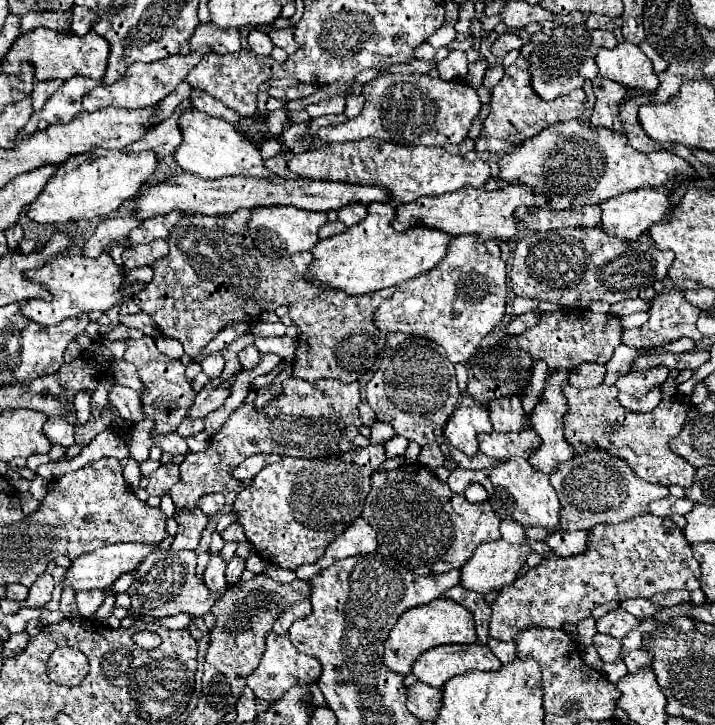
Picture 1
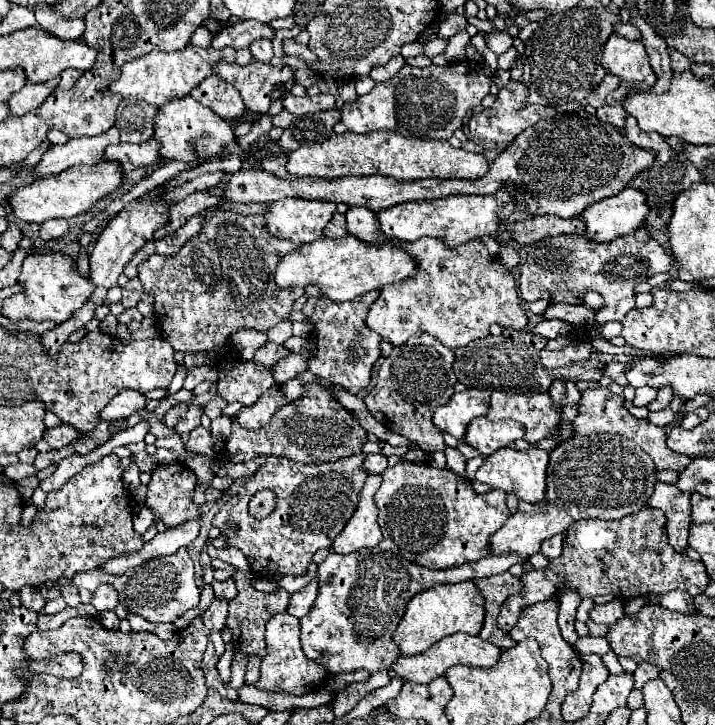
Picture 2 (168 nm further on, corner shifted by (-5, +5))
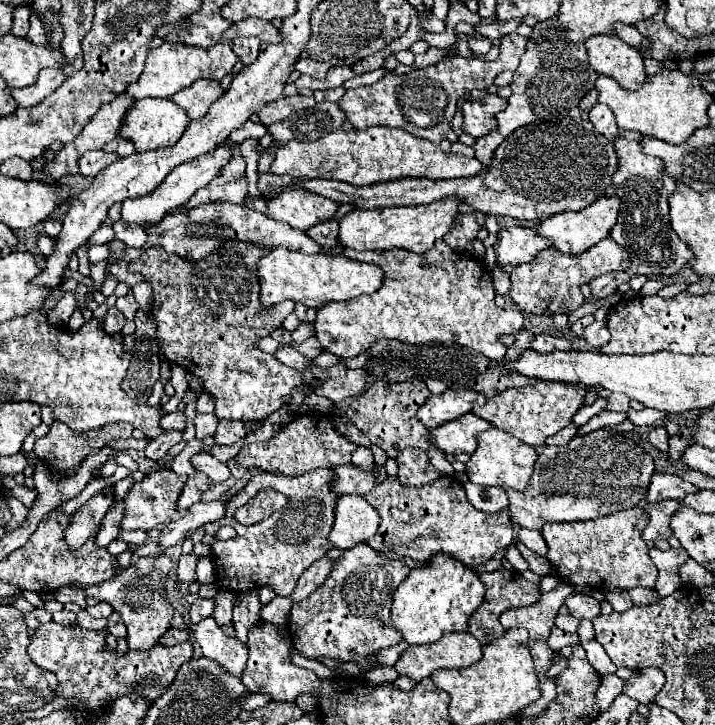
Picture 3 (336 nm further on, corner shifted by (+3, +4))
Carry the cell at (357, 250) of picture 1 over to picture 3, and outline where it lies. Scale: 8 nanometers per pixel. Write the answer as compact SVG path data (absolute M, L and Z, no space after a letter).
M275 247L265 257L259 259L257 277L259 277L259 287L261 287L259 289L259 301L265 307L271 307L271 305L277 305L281 301L291 299L295 303L303 303L305 307L319 309L321 305L331 303L331 301L349 301L349 299L365 295L365 293L367 295L375 293L383 283L383 271L379 267L375 267L375 265L367 265L367 263L361 263L361 261L351 261L345 255L339 255L339 257L305 255L305 253L299 253L299 251L289 251L285 247Z

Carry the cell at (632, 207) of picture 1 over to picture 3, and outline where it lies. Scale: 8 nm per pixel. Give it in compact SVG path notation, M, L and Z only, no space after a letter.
M599 197L593 205L575 211L575 213L557 213L545 221L541 221L541 225L537 227L537 233L549 241L553 241L553 247L561 253L567 255L581 255L587 249L591 249L595 243L599 243L601 239L605 239L609 235L609 231L613 229L615 221L617 221L617 211L619 211L619 199L617 197Z

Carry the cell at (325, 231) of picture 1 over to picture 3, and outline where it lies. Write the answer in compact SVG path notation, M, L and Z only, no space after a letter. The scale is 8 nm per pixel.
M329 219L329 221L323 221L323 223L317 223L313 229L307 229L305 233L317 241L319 245L325 245L325 247L333 247L337 245L337 221L335 219Z

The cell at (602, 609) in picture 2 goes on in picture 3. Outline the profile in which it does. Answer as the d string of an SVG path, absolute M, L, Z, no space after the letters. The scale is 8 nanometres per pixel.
M581 593L569 595L565 599L565 607L569 609L569 613L573 617L579 617L579 619L593 619L601 611L601 605L597 599L589 597L589 595L581 595Z

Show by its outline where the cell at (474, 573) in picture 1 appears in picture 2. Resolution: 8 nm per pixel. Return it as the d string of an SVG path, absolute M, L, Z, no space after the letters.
M613 434L569 438L549 452L549 466L547 466L549 490L545 494L545 502L543 504L519 502L517 514L509 516L503 528L493 534L493 540L489 540L489 550L491 554L517 554L523 560L527 560L539 552L543 540L559 532L565 532L577 520L583 520L583 518L619 520L627 514L639 512L643 506L647 506L647 500L653 494L655 484L657 484L657 478L655 478L653 460L633 440L627 440L623 436L613 436Z

